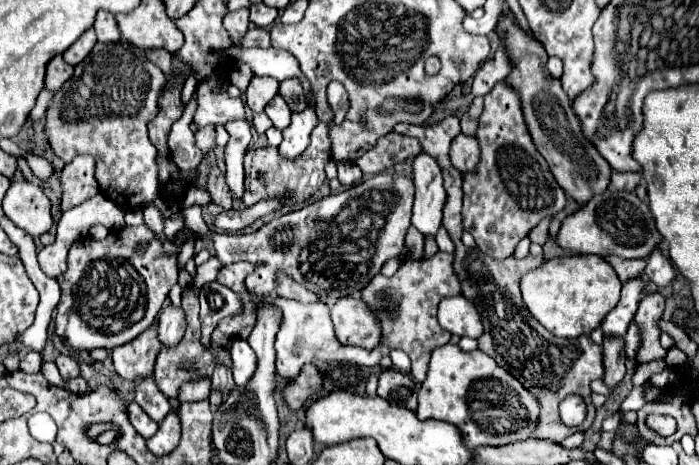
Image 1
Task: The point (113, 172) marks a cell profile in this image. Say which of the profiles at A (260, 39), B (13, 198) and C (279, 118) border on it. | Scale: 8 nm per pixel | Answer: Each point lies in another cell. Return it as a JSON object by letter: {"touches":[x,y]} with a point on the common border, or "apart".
{"A":"apart","B":"apart","C":"apart"}

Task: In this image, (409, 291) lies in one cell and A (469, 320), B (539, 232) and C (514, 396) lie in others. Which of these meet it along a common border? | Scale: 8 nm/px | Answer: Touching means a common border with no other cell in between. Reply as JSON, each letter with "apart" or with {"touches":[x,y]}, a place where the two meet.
{"A":{"touches":[437,310]},"B":"apart","C":{"touches":[429,360]}}

